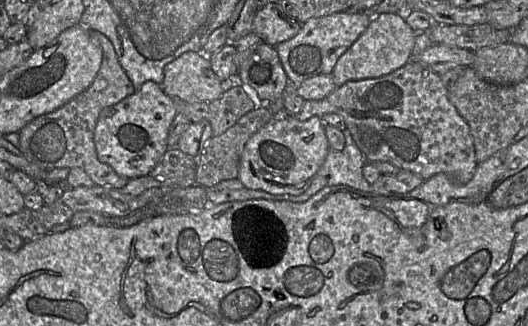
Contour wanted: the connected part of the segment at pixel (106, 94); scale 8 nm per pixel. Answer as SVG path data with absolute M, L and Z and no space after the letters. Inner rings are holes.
M90 30L90 35L93 40L98 41L103 53L101 67L92 84L60 108L42 114L26 124L19 131L18 148L29 161L44 170L79 167L90 176L96 186L122 188L133 178L118 175L110 165L98 159L94 131L104 108L117 104L136 90L120 65L112 42L96 30Z

